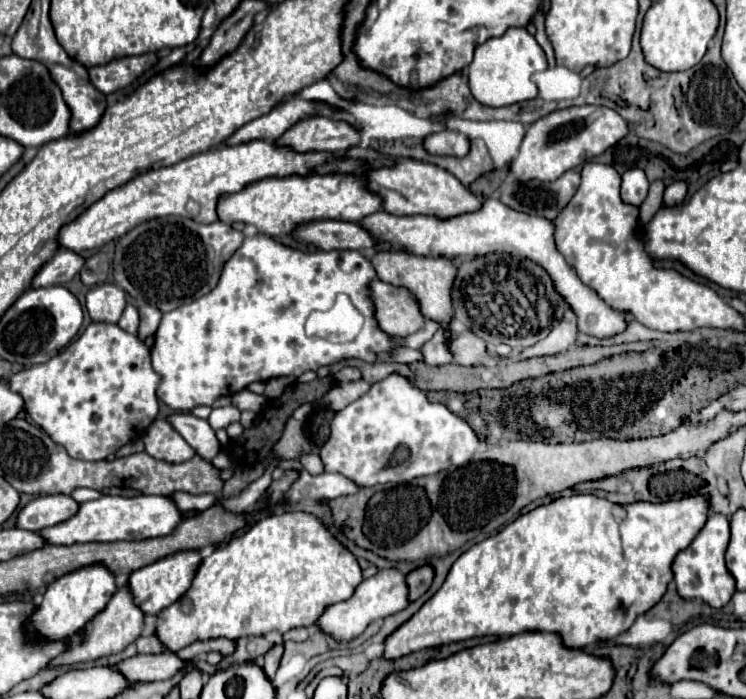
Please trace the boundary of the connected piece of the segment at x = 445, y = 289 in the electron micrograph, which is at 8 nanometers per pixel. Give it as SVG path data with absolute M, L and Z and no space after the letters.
M378 250L370 262L376 268L376 274L380 280L394 284L394 286L406 286L418 298L422 306L422 314L448 328L448 322L452 318L450 288L452 288L452 278L456 276L456 266L450 260L422 258L422 256L408 254L404 250Z

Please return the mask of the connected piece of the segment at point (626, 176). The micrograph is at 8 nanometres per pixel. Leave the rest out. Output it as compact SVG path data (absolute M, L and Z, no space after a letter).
M640 168L626 170L622 174L622 198L624 198L624 202L640 206L648 194L648 186L650 186L650 182L648 182L644 170L640 170Z

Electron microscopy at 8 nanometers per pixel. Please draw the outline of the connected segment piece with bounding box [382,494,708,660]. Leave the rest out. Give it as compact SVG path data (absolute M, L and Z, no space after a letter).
M574 494L570 498L558 498L552 500L550 504L538 506L532 512L520 516L518 520L514 520L512 524L508 524L506 528L502 528L498 534L488 536L486 540L474 544L470 550L466 550L450 568L442 588L408 620L404 622L400 628L396 628L386 640L384 640L384 652L382 658L386 660L398 660L406 654L412 654L416 650L424 650L424 648L434 648L434 646L442 646L442 644L450 644L450 642L460 642L460 640L468 640L468 638L476 638L476 636L514 636L520 632L556 632L560 634L562 642L566 648L586 648L588 644L594 642L604 642L604 640L612 640L616 636L620 636L622 632L626 632L632 622L648 612L654 604L658 604L658 600L664 596L668 584L672 582L672 570L670 564L674 560L674 556L688 548L690 542L696 538L696 534L702 530L706 518L708 518L708 500L706 498L682 498L682 500L670 500L670 502L660 502L660 504L652 504L652 502L634 502L634 504L626 504L626 506L618 506L620 514L614 514L616 504L592 496L592 494Z

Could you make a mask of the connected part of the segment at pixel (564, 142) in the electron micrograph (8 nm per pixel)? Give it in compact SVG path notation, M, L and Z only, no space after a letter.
M570 106L564 110L556 110L540 120L536 120L526 132L518 156L510 162L510 170L518 176L518 180L528 182L532 178L552 182L562 172L600 156L618 140L622 140L630 132L628 122L612 108L604 106Z

